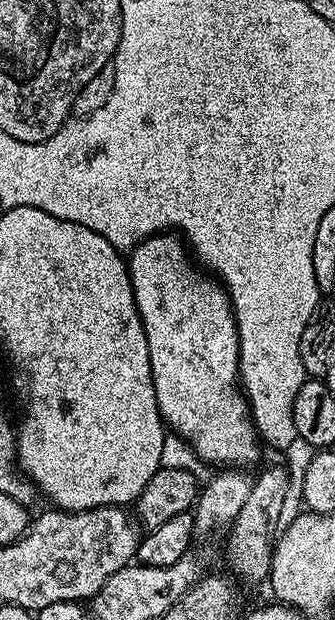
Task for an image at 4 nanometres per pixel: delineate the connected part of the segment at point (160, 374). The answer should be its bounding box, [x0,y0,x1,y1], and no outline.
[127,234,261,470]

